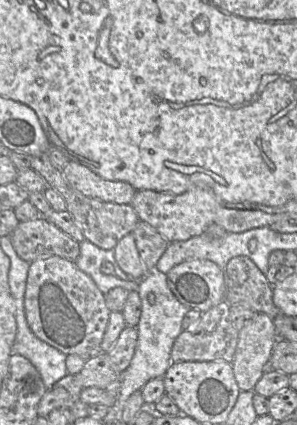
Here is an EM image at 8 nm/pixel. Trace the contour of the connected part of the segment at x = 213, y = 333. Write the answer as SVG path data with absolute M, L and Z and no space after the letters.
M223 299L218 305L201 314L195 331L182 330L172 346L171 362L226 361L232 363L239 333L230 319L229 308L230 305Z

